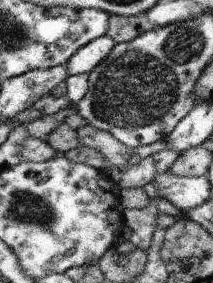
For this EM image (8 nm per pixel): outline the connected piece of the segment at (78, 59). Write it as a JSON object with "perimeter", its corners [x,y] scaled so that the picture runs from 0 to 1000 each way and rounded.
{"perimeter":[[[502,124],[413,152],[310,226],[324,269],[357,269],[362,261],[418,265],[432,244],[469,226],[469,216],[484,216],[516,194],[535,166],[535,145]]]}

